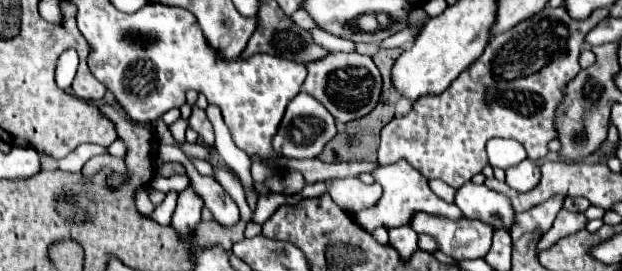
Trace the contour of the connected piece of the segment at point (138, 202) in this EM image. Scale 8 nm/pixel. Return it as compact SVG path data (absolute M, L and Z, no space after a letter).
M141 186L135 190L135 208L143 214L148 216L155 209L155 206L149 199L149 186Z

